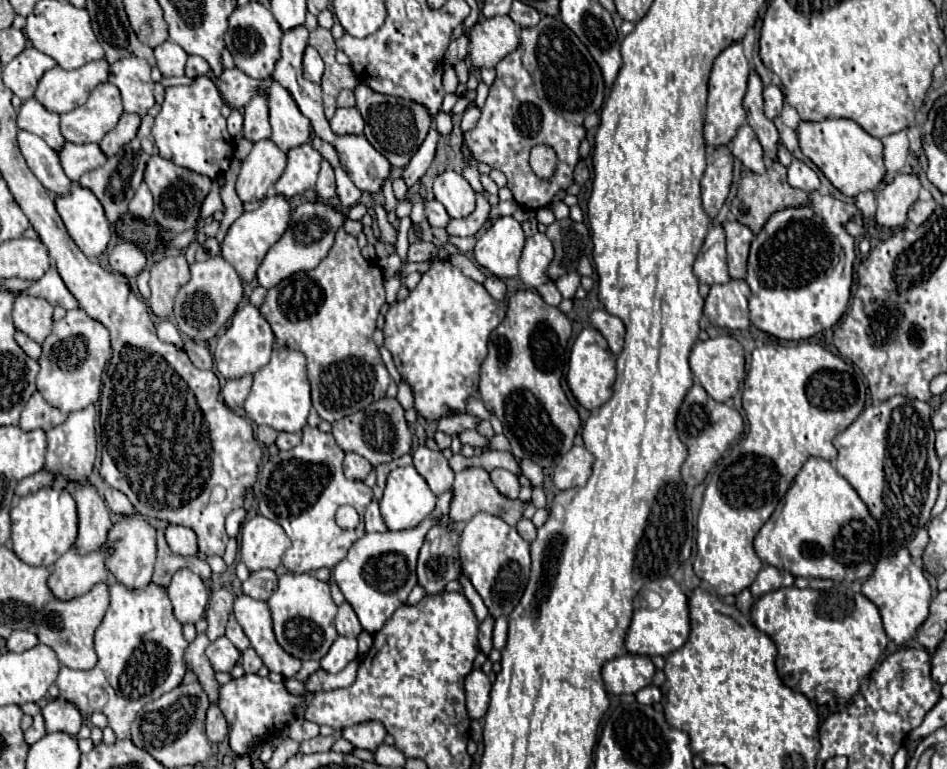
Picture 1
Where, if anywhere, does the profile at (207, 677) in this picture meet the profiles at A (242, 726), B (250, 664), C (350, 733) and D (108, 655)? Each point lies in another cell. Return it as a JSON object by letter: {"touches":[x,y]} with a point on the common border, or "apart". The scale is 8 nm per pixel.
{"A":{"touches":[219,694]},"B":"apart","C":"apart","D":{"touches":[183,658]}}

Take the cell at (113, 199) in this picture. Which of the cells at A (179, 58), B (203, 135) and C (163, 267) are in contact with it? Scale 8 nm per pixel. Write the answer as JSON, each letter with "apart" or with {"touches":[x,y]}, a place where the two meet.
{"A":"apart","B":{"touches":[152,136]},"C":"apart"}

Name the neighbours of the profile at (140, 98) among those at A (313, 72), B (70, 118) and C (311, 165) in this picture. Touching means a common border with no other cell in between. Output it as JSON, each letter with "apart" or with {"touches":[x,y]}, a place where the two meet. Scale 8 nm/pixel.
{"A":"apart","B":{"touches":[119,92]},"C":"apart"}

